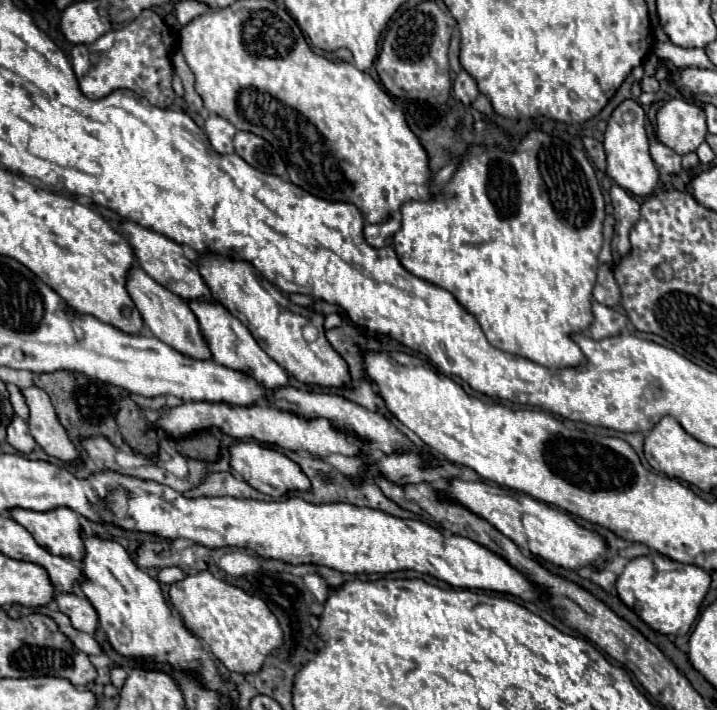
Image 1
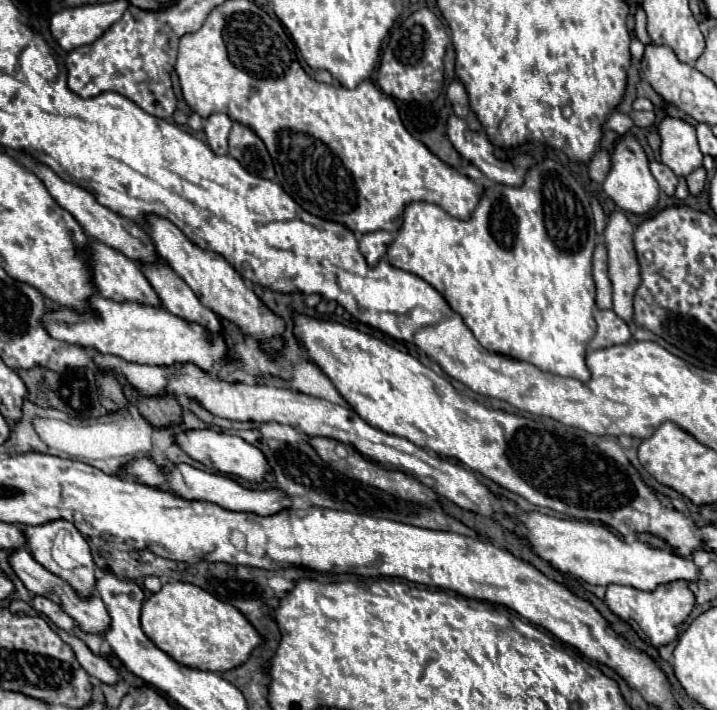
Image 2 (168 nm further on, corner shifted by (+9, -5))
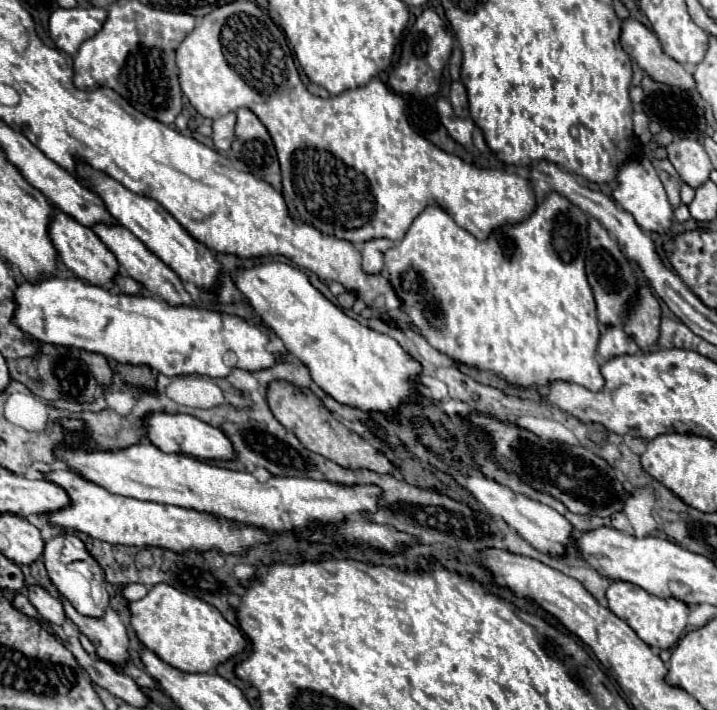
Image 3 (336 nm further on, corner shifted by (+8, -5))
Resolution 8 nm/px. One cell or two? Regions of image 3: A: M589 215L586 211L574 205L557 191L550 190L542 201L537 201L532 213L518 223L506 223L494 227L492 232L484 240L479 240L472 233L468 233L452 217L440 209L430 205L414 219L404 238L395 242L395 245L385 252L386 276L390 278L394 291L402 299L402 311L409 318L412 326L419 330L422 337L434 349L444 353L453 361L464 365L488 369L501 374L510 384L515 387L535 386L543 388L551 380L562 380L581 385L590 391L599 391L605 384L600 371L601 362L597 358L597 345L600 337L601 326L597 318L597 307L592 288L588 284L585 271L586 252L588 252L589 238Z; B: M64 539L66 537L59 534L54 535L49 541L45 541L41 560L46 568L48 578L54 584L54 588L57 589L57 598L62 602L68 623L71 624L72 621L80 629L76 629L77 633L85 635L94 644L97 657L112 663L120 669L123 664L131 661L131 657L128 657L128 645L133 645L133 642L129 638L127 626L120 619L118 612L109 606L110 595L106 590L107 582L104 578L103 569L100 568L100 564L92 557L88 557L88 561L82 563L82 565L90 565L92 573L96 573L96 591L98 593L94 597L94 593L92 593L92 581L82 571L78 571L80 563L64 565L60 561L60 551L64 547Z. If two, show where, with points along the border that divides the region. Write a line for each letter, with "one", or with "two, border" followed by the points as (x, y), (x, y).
A: one
B: two, border (58, 593), (79, 612), (87, 616), (100, 616), (108, 605)

